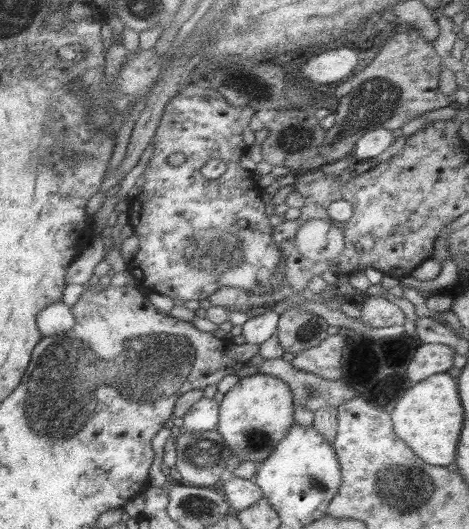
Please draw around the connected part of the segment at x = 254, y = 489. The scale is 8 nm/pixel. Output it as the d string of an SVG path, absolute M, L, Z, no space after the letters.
M229 476L220 484L224 490L226 502L233 512L242 509L248 509L260 502L263 497L262 489L254 480L248 480L242 477Z

